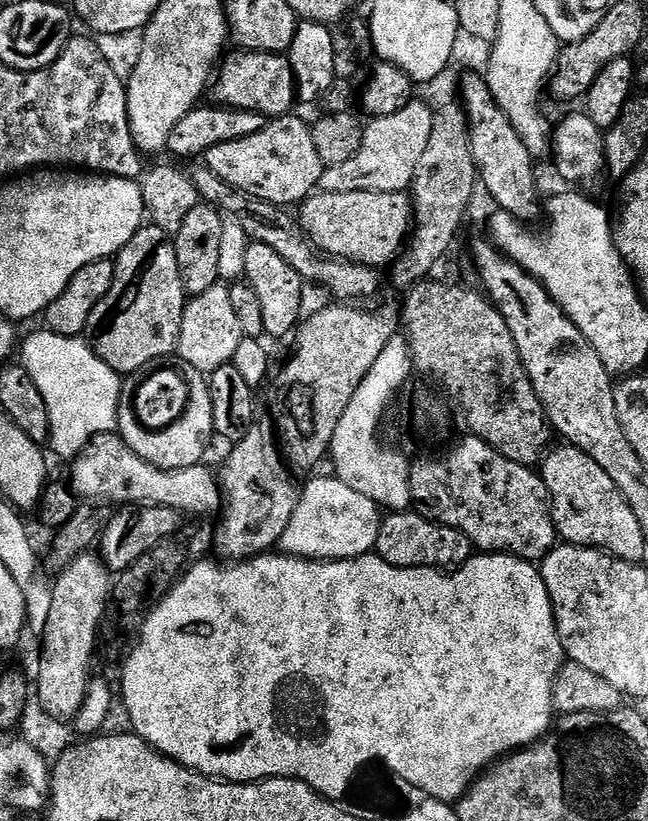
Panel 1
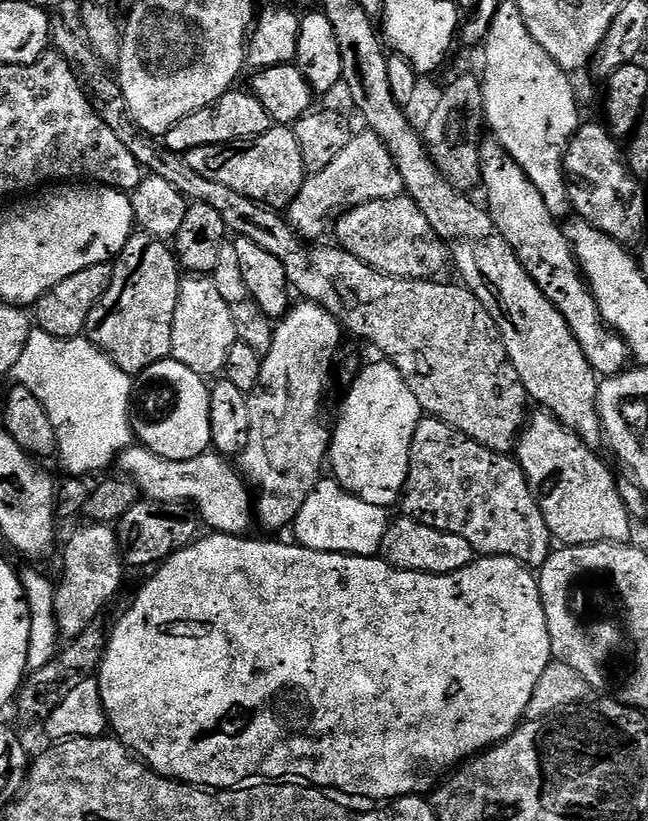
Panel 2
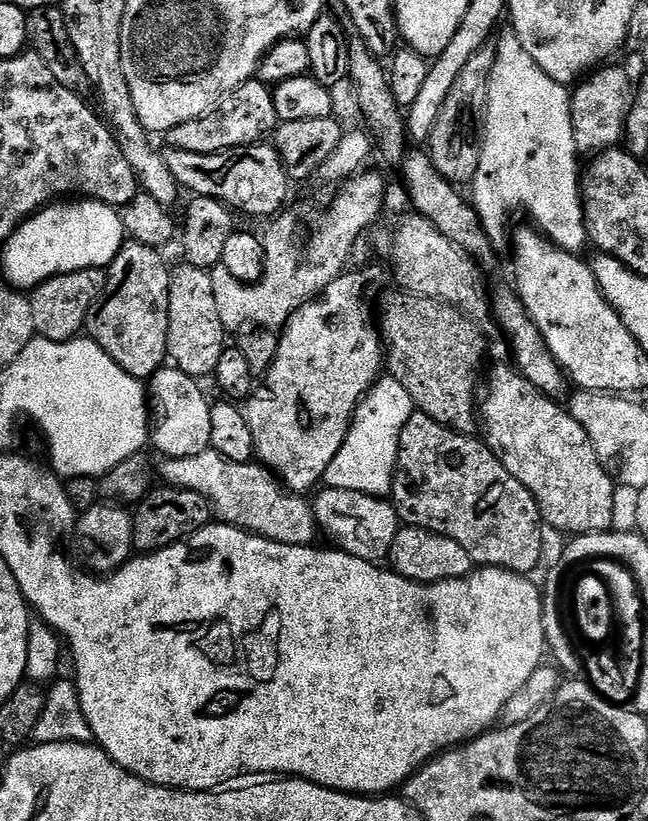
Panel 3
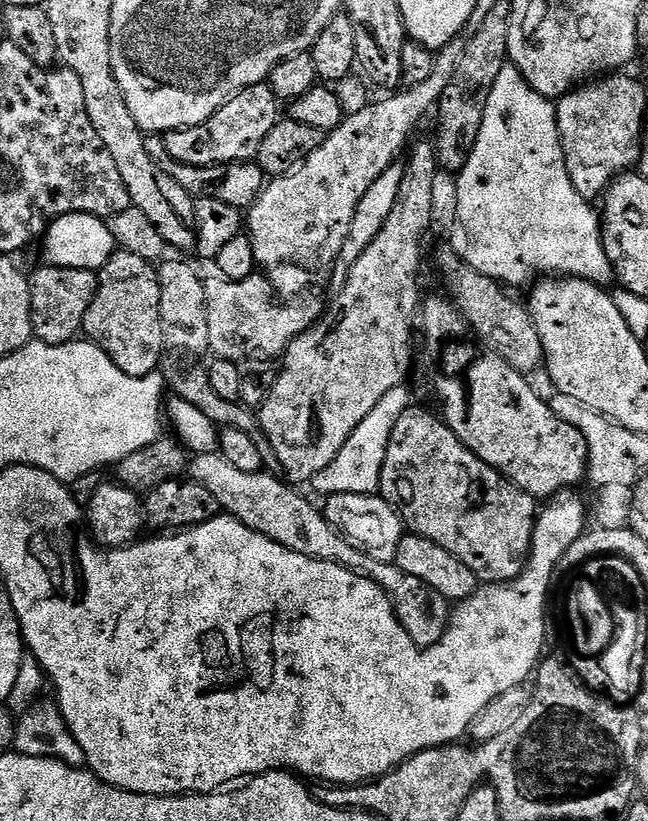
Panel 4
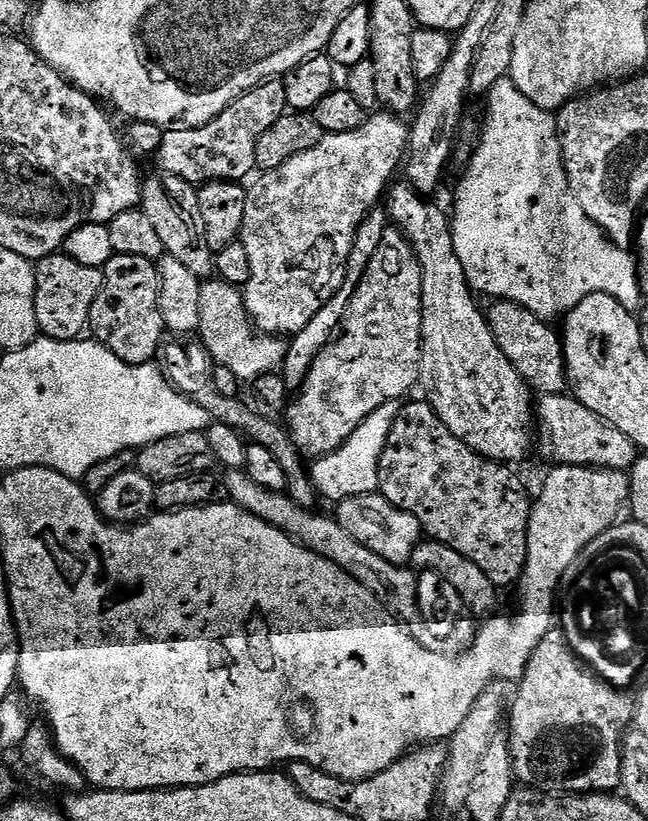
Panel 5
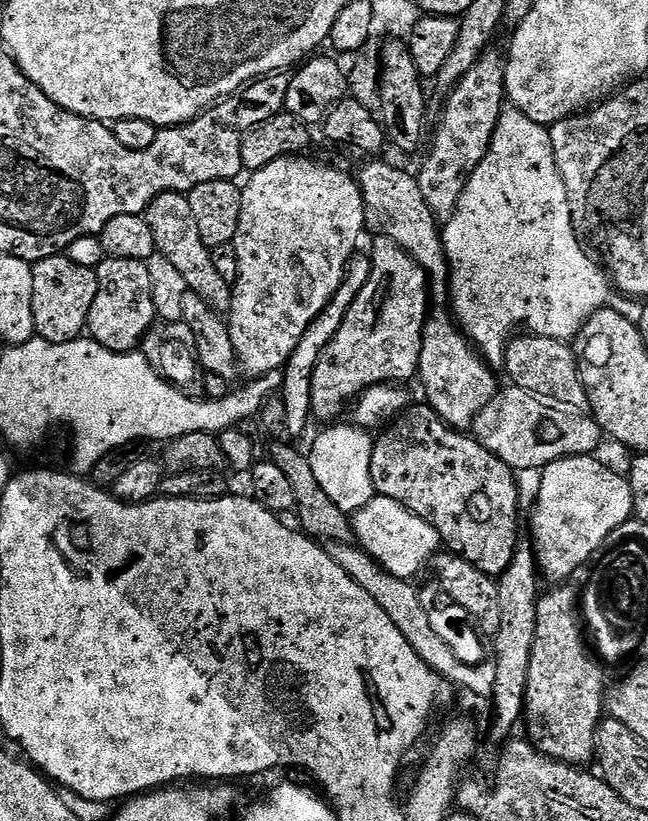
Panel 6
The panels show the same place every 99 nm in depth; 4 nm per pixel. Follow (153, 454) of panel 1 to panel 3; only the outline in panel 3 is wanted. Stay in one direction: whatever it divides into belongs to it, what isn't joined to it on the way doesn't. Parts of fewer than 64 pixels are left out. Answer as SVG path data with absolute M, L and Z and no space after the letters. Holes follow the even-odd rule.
M165 366L150 377L150 444L161 452L161 457L190 458L209 451L210 400L196 384L199 384L197 377L187 376L175 366Z

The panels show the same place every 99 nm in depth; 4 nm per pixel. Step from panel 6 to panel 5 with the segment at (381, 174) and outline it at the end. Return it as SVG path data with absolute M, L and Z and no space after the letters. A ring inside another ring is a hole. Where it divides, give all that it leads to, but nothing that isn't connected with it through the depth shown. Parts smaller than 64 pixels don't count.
M407 182L393 183L386 192L387 219L401 235L408 240L416 255L422 274L422 338L420 339L420 379L419 387L424 387L427 403L438 414L438 418L467 448L472 448L487 460L512 462L524 460L528 451L534 448L534 432L528 427L534 424L534 396L527 382L514 370L514 366L502 354L498 342L488 325L487 315L476 305L477 297L468 285L466 270L458 262L454 251L452 222L431 199L425 198Z

